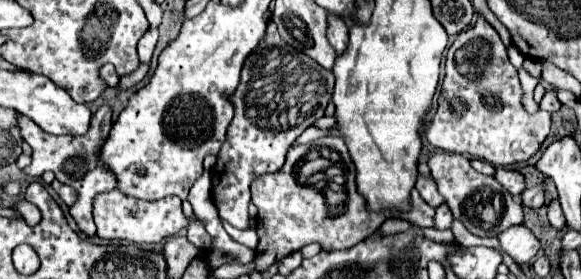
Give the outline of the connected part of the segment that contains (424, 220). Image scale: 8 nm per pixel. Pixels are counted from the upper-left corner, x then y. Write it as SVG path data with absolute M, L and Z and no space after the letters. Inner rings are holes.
M412 190L412 210L404 214L404 220L410 220L416 226L434 226L434 208L428 206L424 200L420 200L420 194Z

